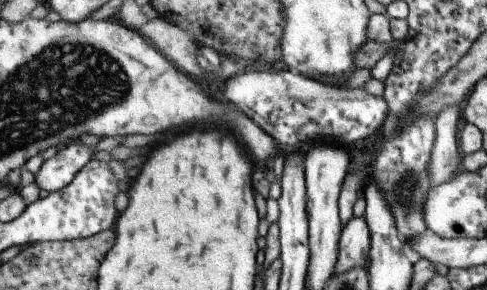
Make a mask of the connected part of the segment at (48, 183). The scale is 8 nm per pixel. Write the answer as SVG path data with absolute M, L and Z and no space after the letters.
M71 142L62 147L54 156L44 160L34 174L37 188L48 193L61 190L75 178L75 174L81 170L94 152L91 150L91 145L81 142Z

